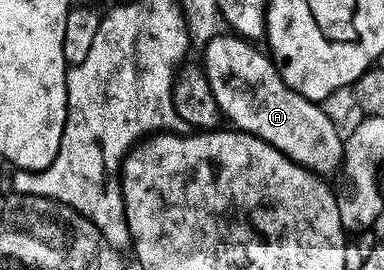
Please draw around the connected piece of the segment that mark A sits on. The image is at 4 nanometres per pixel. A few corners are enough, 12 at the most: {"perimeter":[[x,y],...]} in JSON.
{"perimeter":[[236,34],[203,46],[234,129],[329,178],[347,155],[318,101]]}

